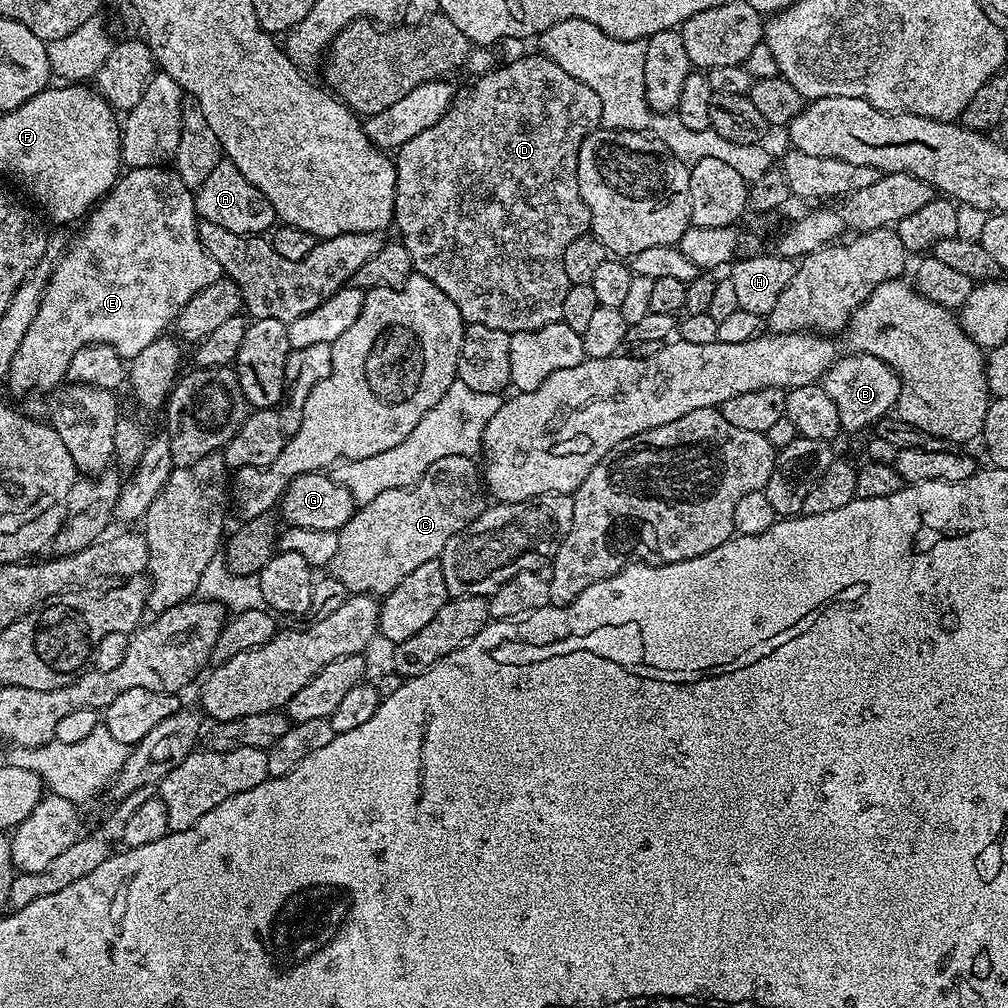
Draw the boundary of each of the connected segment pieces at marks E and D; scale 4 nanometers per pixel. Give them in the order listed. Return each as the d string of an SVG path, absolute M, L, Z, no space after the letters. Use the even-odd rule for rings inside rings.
M168 166L159 168L128 168L117 179L111 195L113 197L116 196L116 208L110 209L109 212L103 212L100 206L93 207L90 215L83 221L85 224L84 229L80 232L80 237L73 242L72 249L57 262L56 269L52 272L52 277L47 277L44 291L40 298L40 306L34 314L34 322L30 322L30 330L26 330L26 334L22 338L18 350L8 367L6 384L16 392L34 388L55 389L65 379L67 370L72 364L72 359L76 357L76 353L93 344L109 344L120 357L125 361L131 362L138 354L142 354L142 350L146 350L146 346L150 346L150 342L154 342L159 336L165 335L167 328L164 327L167 324L169 327L173 323L177 313L182 310L182 306L186 306L186 302L190 302L190 298L194 298L194 294L206 290L206 286L210 286L215 280L221 279L222 273L218 262L214 262L214 258L210 258L210 254L204 249L200 241L200 225L198 223L193 189L188 188L186 182L182 182L182 178L175 170Z
M547 54L541 56L520 56L517 60L512 60L509 64L504 64L501 68L496 68L493 72L488 72L485 76L480 76L472 84L472 89L465 96L457 95L452 101L452 105L446 110L446 114L442 114L438 118L438 122L434 122L434 126L430 126L426 130L422 130L422 134L418 134L414 138L410 138L410 142L406 142L401 148L395 149L394 163L396 165L396 214L394 217L395 227L400 227L399 243L406 246L406 250L410 250L410 258L412 259L412 267L417 273L426 278L430 278L430 282L434 282L434 286L438 286L438 290L442 290L442 294L446 294L446 298L450 298L450 302L454 302L454 306L458 306L460 316L464 320L465 325L481 324L482 326L490 326L494 330L502 330L509 334L514 332L529 332L530 330L538 330L547 324L559 324L562 321L562 302L566 298L566 290L569 282L566 278L566 270L562 266L562 254L566 254L566 246L570 246L570 242L574 242L574 238L585 235L589 231L592 219L590 218L590 210L586 206L586 202L580 193L578 186L578 150L582 146L582 142L591 132L597 131L601 127L602 106L598 102L598 94L594 94L594 90L590 90L590 86L586 86L586 82L578 82L578 78L574 78L570 74L566 74L566 70L562 70L562 66L558 66L558 62Z

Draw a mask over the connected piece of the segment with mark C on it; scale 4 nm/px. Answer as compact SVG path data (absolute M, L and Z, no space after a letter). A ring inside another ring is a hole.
M471 455L440 458L411 488L386 490L357 507L350 522L340 528L338 550L330 565L331 575L349 594L387 596L422 562L437 559L454 534L484 513L486 485L477 461L475 464L472 459Z

